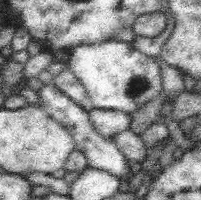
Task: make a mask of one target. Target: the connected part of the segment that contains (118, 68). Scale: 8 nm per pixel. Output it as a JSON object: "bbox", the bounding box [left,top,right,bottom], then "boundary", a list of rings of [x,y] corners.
{"bbox":[66,39,163,115],"boundary":[[[112,39],[94,45],[76,45],[66,68],[86,88],[94,109],[123,111],[132,115],[140,107],[158,99],[163,92],[160,65],[158,58],[148,57],[127,43]]]}

